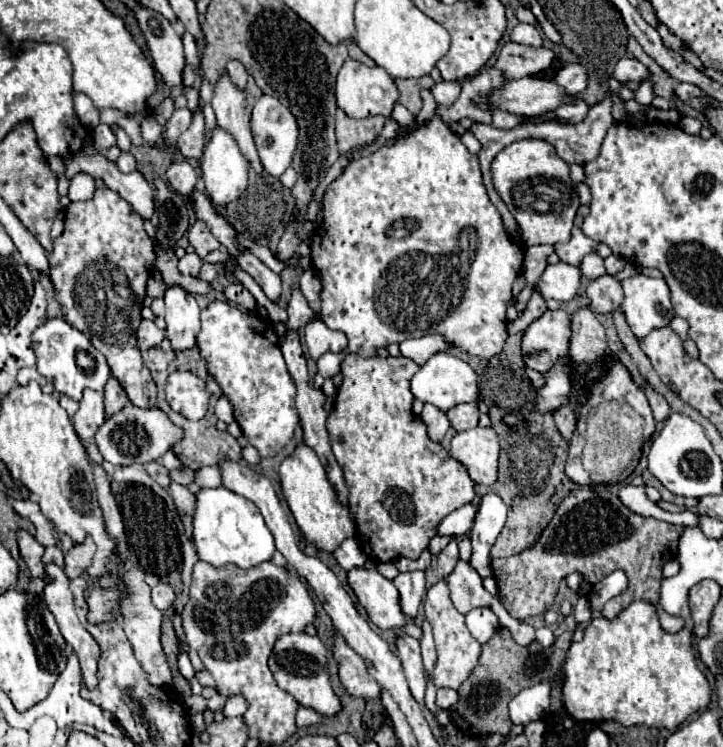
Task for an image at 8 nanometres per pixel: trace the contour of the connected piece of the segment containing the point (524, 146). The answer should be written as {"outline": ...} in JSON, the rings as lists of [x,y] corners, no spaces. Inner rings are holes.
{"outline":[[[539,139],[515,141],[497,153],[491,163],[491,175],[495,191],[517,219],[527,247],[569,241],[573,219],[579,209],[579,195],[569,177],[569,165],[557,157],[553,145]]]}

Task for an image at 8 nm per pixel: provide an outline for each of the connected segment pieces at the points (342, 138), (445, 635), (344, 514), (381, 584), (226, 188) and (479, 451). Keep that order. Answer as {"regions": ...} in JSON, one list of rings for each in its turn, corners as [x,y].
{"regions":[[[[341,109],[335,115],[335,129],[337,129],[337,145],[341,153],[349,153],[355,147],[369,145],[377,139],[385,125],[383,115],[365,117],[365,119],[351,119]]],[[[445,581],[435,583],[427,591],[425,617],[433,629],[433,637],[435,637],[435,645],[437,645],[437,653],[439,653],[439,661],[437,661],[437,669],[433,671],[433,679],[437,681],[437,687],[457,689],[475,669],[479,655],[481,655],[481,645],[471,637],[471,633],[465,625],[465,615],[461,615],[461,613],[457,613],[457,609],[453,609]]],[[[299,443],[295,447],[295,451],[281,463],[279,477],[281,477],[283,495],[289,503],[289,509],[293,513],[301,533],[317,549],[331,553],[339,547],[339,543],[343,539],[353,537],[353,515],[345,505],[341,505],[337,501],[337,491],[333,489],[333,485],[329,485],[325,467],[321,465],[319,457],[315,455],[315,451],[311,447],[307,447],[305,443]]],[[[355,567],[347,573],[349,587],[357,595],[357,601],[365,607],[369,619],[379,627],[379,629],[399,629],[405,627],[407,635],[415,637],[421,641],[423,631],[401,613],[399,601],[397,601],[397,589],[395,585],[385,579],[377,569],[365,569],[365,567]]],[[[219,125],[213,127],[211,131],[211,139],[205,145],[205,153],[201,157],[201,169],[203,169],[203,181],[205,181],[205,189],[211,197],[211,201],[215,205],[227,205],[231,201],[237,201],[241,197],[241,193],[247,189],[247,171],[249,171],[249,161],[243,157],[243,153],[239,151],[237,141],[233,139],[233,135],[229,135],[225,129],[221,129]]],[[[473,427],[457,433],[449,453],[467,467],[469,477],[477,485],[489,487],[497,481],[499,439],[491,427]]]]}

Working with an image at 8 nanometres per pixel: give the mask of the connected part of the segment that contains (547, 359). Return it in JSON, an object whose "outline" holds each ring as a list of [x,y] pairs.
{"outline":[[[561,309],[545,311],[523,333],[523,361],[545,373],[569,351],[569,315]]]}

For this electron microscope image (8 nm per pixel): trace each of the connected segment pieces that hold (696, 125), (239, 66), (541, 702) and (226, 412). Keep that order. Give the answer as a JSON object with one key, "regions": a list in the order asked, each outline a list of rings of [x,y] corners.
{"regions":[[[[687,116],[680,120],[679,126],[690,135],[698,135],[702,129],[702,123],[698,119]]],[[[229,61],[229,63],[227,63],[227,69],[229,69],[229,77],[233,77],[233,83],[235,83],[239,89],[243,89],[245,83],[247,83],[247,77],[249,77],[247,69],[243,67],[243,63],[241,63],[241,61]]],[[[541,681],[535,687],[523,689],[509,703],[511,721],[515,725],[523,723],[527,725],[531,721],[541,719],[549,711],[549,695],[551,695],[551,681]]],[[[225,395],[219,397],[219,405],[215,405],[215,415],[219,421],[223,421],[227,425],[233,421],[233,407]]]]}

